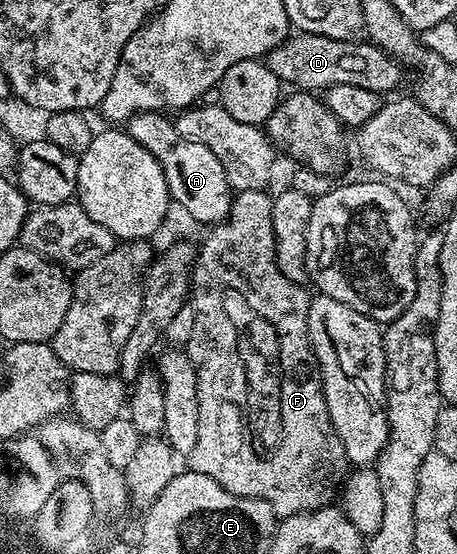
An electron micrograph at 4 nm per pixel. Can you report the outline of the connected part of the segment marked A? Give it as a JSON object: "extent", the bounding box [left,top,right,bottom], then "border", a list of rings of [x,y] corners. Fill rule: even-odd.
{"extent":[124,112,232,226],"border":[[[139,112],[137,116],[125,121],[124,131],[164,170],[166,185],[170,191],[171,201],[178,204],[194,220],[199,220],[205,226],[213,226],[222,223],[230,215],[232,201],[232,189],[228,178],[224,174],[224,166],[208,146],[200,146],[200,142],[192,142],[184,138],[184,134],[178,132],[177,123],[169,120],[169,115],[162,112]]]}

